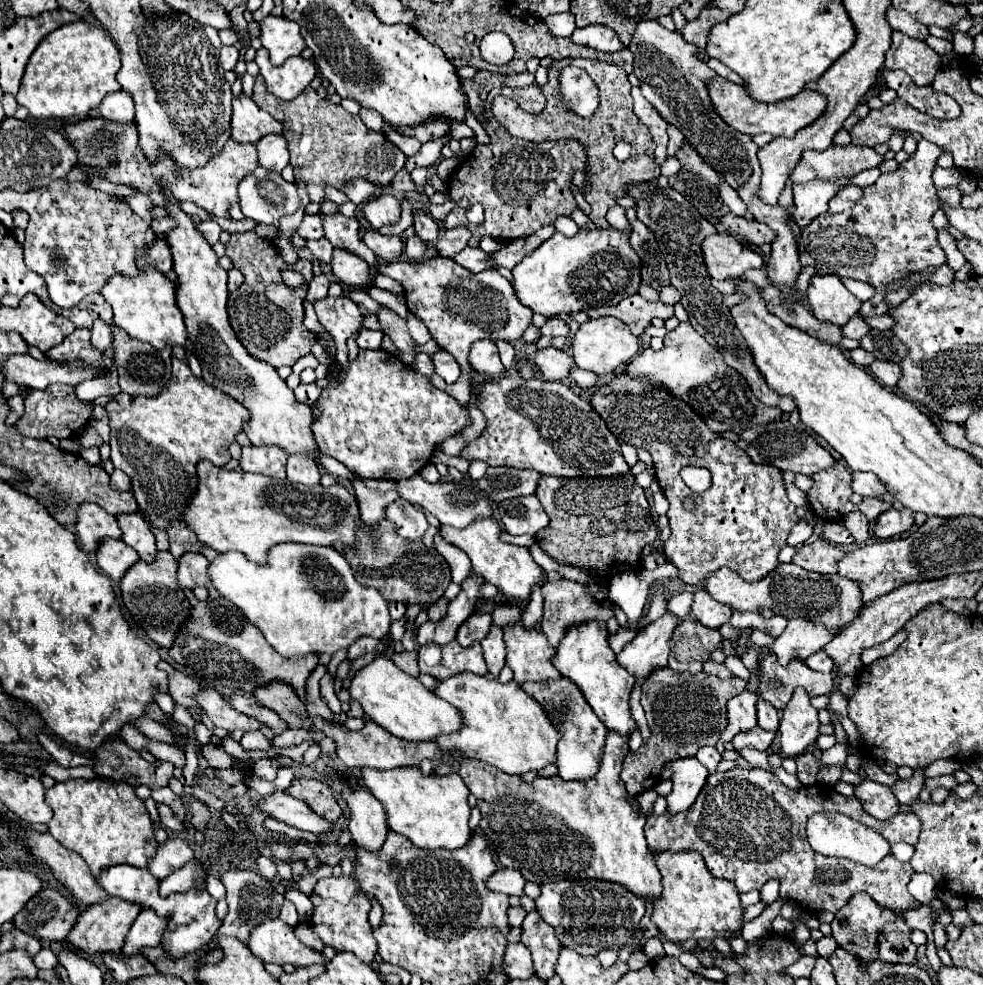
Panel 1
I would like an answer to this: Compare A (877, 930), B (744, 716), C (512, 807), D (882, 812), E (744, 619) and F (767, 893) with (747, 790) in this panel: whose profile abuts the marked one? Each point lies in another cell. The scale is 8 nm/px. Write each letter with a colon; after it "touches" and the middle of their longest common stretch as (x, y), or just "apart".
A: touches (871, 898)
B: apart
C: touches (645, 837)
D: touches (869, 813)
E: apart
F: touches (776, 881)

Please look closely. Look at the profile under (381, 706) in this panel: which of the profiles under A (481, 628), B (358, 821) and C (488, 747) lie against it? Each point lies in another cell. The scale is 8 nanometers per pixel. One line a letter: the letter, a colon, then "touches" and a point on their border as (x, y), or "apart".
A: apart
B: apart
C: touches (455, 708)

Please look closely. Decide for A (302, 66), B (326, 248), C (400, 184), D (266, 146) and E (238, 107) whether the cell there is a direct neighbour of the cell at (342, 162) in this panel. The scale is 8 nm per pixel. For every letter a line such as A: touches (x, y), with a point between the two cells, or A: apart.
A: touches (277, 96)
B: apart
C: touches (395, 175)
D: touches (287, 147)
E: touches (269, 114)

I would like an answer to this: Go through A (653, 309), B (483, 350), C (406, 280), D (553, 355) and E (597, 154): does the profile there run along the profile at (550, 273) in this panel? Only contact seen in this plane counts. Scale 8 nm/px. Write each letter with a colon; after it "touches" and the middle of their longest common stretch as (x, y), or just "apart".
A: touches (611, 304)
B: apart
C: touches (521, 302)
D: apart
E: touches (599, 228)

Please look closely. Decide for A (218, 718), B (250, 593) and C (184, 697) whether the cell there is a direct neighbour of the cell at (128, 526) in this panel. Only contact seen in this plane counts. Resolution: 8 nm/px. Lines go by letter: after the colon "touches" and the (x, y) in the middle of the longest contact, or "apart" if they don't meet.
A: apart
B: apart
C: apart

